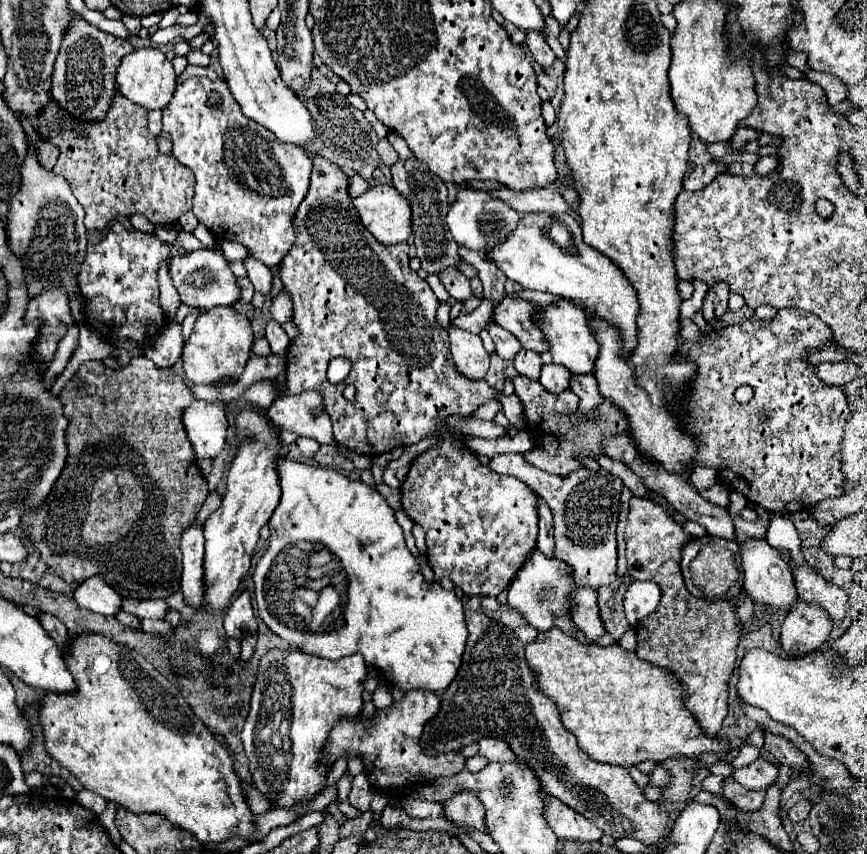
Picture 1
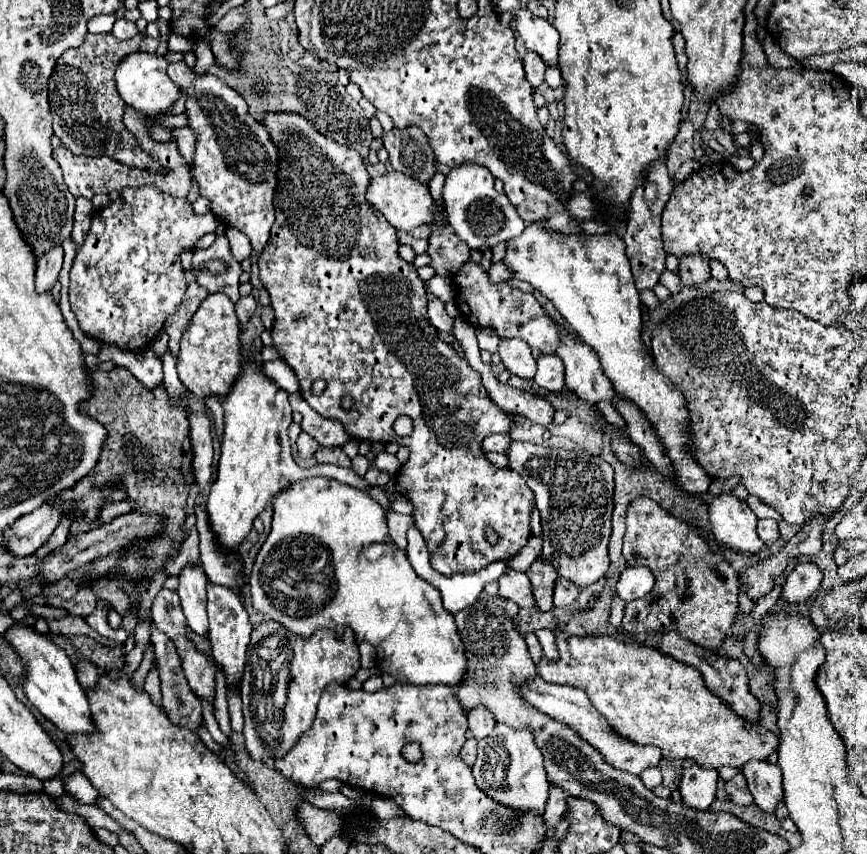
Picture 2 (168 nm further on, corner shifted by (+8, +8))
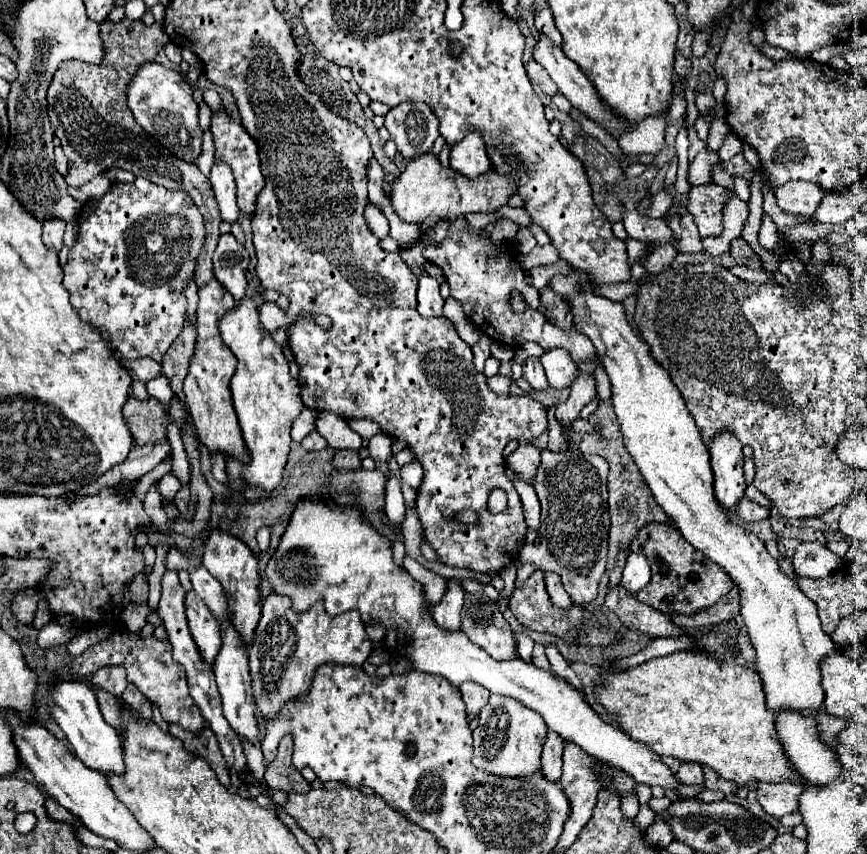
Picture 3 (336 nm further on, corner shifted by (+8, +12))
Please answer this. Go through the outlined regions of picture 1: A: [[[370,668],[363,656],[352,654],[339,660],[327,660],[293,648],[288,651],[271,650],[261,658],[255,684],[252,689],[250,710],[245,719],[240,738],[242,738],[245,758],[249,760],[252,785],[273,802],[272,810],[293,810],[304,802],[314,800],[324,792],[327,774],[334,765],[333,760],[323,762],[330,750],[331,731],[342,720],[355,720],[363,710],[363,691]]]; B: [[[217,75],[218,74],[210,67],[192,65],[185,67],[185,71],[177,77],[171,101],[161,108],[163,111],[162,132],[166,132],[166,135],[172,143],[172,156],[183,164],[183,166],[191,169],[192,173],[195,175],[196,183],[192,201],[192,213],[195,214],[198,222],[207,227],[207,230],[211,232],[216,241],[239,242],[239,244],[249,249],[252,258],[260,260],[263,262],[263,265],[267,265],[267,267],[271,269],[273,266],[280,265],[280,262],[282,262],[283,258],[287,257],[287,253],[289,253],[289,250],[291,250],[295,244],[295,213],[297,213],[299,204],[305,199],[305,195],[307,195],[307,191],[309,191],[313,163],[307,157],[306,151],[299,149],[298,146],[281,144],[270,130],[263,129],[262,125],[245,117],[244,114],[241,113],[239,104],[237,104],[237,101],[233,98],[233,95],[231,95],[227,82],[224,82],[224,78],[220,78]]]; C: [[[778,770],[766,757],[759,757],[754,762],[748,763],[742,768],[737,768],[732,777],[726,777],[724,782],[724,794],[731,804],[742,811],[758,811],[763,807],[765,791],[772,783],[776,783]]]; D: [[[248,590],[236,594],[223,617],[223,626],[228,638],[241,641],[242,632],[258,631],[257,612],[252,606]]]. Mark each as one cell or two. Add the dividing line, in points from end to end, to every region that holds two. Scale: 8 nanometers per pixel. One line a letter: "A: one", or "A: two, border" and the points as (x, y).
A: one
B: one
C: two, border (731, 777), (750, 789), (765, 790)
D: one

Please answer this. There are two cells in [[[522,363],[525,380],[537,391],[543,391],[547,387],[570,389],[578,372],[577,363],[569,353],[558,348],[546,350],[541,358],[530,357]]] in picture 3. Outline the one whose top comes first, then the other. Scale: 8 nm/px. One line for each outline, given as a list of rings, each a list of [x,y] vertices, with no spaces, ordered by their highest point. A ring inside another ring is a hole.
[[[554,348],[546,350],[540,358],[550,388],[570,389],[578,372],[577,363],[566,350]]]
[[[530,357],[522,363],[523,376],[525,377],[525,380],[529,382],[531,388],[537,391],[543,391],[549,387],[545,375],[545,369],[543,368],[543,364],[540,362],[540,358]]]

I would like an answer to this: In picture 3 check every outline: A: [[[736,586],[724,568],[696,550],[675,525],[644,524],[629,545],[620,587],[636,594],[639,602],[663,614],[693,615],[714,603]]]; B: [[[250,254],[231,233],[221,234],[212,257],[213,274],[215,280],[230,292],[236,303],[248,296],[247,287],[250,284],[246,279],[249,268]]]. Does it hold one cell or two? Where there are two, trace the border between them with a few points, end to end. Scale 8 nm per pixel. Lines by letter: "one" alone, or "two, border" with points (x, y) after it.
A: two, border (629, 550), (640, 553), (646, 559), (651, 573), (647, 583), (635, 593)
B: one

